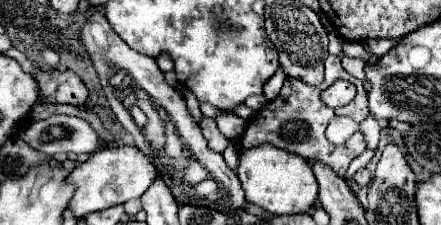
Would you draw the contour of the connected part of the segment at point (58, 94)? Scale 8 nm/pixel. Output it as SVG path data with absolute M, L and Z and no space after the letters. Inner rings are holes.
M36 70L34 78L40 86L40 96L48 102L66 102L82 106L88 98L88 88L72 70L66 72L42 72Z

